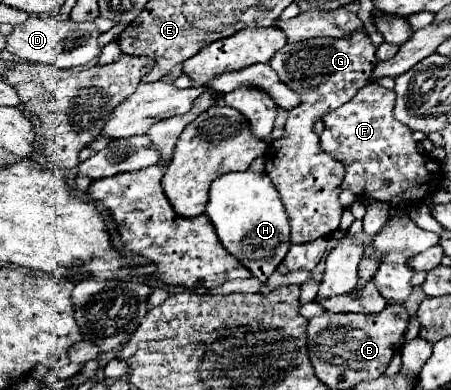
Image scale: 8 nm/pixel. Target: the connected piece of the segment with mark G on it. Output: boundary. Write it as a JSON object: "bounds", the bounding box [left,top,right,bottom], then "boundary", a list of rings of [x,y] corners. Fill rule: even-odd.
{"bounds":[265,31,377,245],"boundary":[[[353,31],[343,37],[319,37],[287,43],[269,63],[277,71],[279,79],[303,97],[303,105],[291,109],[283,137],[271,141],[265,153],[265,171],[285,203],[291,221],[291,241],[295,245],[329,237],[339,229],[343,215],[339,193],[345,167],[321,151],[319,135],[313,131],[313,123],[321,119],[323,113],[347,103],[363,85],[371,81],[371,71],[377,63],[375,51],[377,49],[365,31]]]}

